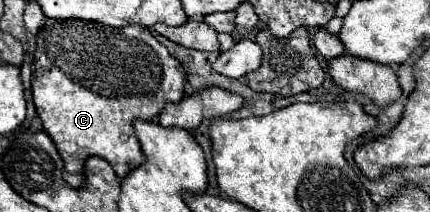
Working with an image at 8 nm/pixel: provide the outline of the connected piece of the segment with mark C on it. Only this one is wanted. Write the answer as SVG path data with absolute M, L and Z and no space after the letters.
M45 20L45 24L39 28L37 32L37 46L35 46L35 60L33 60L33 82L31 82L31 92L33 92L33 104L35 104L35 110L37 110L37 116L41 118L43 122L43 128L47 130L47 134L51 134L63 162L65 162L65 170L63 170L63 180L71 186L71 188L79 188L83 186L85 178L83 178L83 162L89 158L89 156L99 156L99 158L105 158L111 168L117 172L119 178L125 178L127 172L131 172L135 166L139 166L143 162L143 152L139 148L139 142L135 138L135 132L133 132L133 120L135 118L141 118L141 120L153 120L165 104L169 102L179 102L183 98L183 84L185 84L185 74L183 74L183 66L167 52L167 48L149 32L149 28L143 28L143 26L123 26L119 30L111 28L111 26L103 26L99 22L87 22L87 20Z

